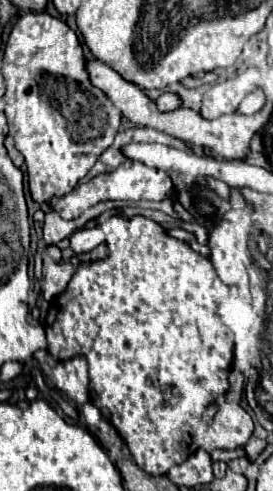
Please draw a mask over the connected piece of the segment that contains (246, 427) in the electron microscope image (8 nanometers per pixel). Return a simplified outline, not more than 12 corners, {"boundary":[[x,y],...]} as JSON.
{"boundary":[[225,401],[207,431],[205,449],[243,447],[251,415]]}

